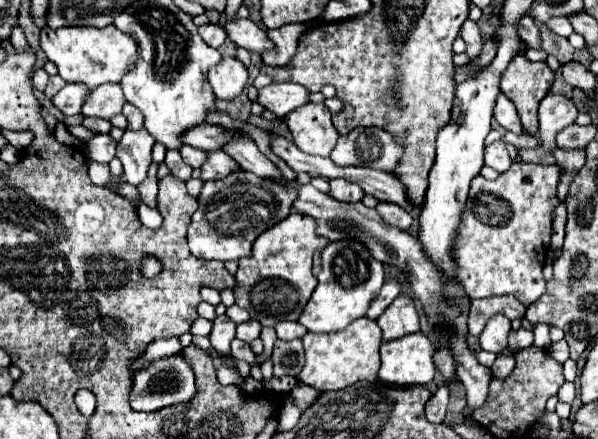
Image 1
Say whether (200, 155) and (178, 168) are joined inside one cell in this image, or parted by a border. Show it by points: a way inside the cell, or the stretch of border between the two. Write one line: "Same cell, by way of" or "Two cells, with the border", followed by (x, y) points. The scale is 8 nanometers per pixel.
Two cells, with the border (180, 151), (181, 157), (184, 159), (184, 162), (187, 162), (189, 165), (192, 165), (193, 169)

